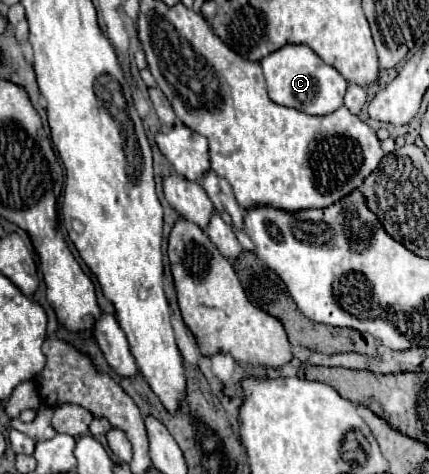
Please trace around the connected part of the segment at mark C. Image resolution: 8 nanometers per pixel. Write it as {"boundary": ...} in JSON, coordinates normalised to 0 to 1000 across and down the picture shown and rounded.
{"boundary":[[[664,95],[636,116],[618,120],[608,141],[622,171],[627,209],[646,222],[683,226],[716,243],[767,243],[800,222],[809,171],[786,146],[748,133],[748,124],[739,124],[739,116],[711,95]]]}

